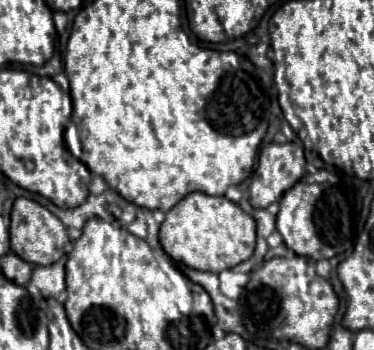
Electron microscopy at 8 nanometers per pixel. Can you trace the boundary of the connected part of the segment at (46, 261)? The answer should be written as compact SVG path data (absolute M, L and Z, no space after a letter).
M19 197L13 203L13 211L11 211L11 249L13 253L17 253L23 261L31 263L31 265L51 265L55 261L59 261L65 255L65 247L69 245L69 235L67 235L67 227L43 205L39 205L33 199L27 197Z

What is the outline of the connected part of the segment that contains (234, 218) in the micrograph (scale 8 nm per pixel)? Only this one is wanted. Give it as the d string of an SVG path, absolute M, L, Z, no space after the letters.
M191 193L183 197L161 223L161 249L153 249L159 267L179 283L179 269L173 261L199 271L221 273L247 261L255 249L255 219L227 197L213 197L207 193Z

